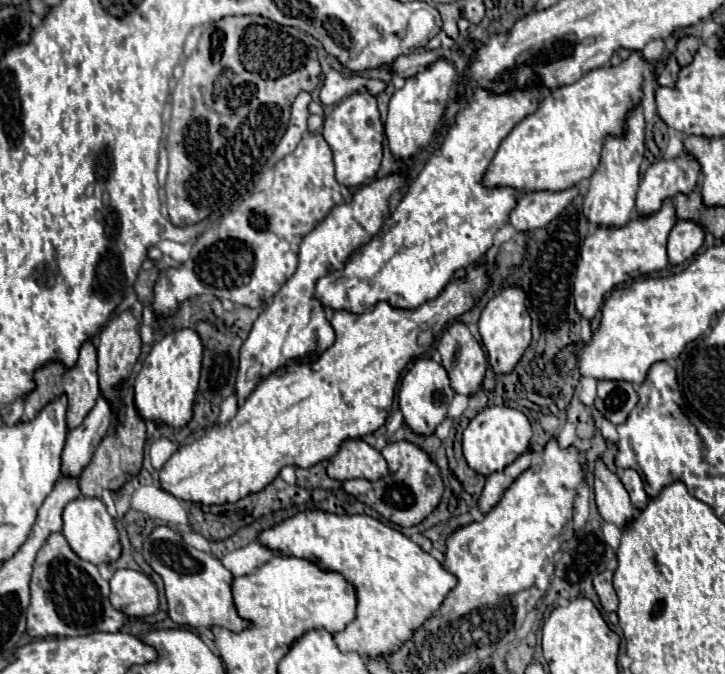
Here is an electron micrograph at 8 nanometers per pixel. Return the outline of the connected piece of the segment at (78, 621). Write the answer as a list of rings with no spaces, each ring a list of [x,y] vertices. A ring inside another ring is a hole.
[[[52,532],[34,560],[30,580],[30,608],[28,608],[28,636],[82,636],[92,632],[118,632],[128,620],[126,614],[116,610],[110,600],[108,582],[100,576],[92,562],[82,560],[68,546],[62,532]]]

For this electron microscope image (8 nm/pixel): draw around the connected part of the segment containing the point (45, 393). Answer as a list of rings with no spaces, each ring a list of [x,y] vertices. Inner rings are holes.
[[[92,340],[84,342],[82,352],[80,352],[80,358],[78,358],[78,362],[72,368],[64,366],[62,362],[48,362],[42,368],[38,368],[34,372],[34,384],[36,386],[26,396],[26,406],[24,406],[22,420],[32,420],[40,412],[40,408],[44,408],[44,404],[48,404],[50,400],[54,400],[60,394],[66,394],[68,396],[68,414],[66,414],[68,428],[80,426],[82,420],[86,418],[86,414],[94,408],[96,398],[100,396],[98,372],[96,370],[98,370],[98,352],[96,352],[96,346],[94,346]]]

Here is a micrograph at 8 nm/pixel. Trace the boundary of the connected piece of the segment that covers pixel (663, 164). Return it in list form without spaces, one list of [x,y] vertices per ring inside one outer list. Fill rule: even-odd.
[[[682,152],[672,160],[656,160],[646,170],[640,190],[636,196],[636,212],[638,214],[652,214],[656,208],[662,206],[664,198],[676,196],[676,192],[692,192],[696,188],[700,176],[698,160]]]

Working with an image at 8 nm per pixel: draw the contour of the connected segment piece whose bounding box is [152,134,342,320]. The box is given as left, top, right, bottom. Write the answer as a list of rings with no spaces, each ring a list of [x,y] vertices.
[[[308,134],[294,152],[284,156],[274,170],[274,182],[270,188],[260,190],[246,200],[242,200],[232,212],[222,216],[220,224],[204,230],[192,250],[190,250],[190,260],[180,264],[178,268],[166,268],[160,272],[160,280],[154,286],[154,302],[152,310],[158,320],[166,320],[176,316],[178,308],[196,296],[210,294],[222,300],[226,310],[232,310],[234,304],[244,304],[250,306],[252,310],[258,310],[258,316],[261,312],[260,306],[270,304],[270,298],[282,288],[282,284],[296,272],[296,252],[300,246],[300,240],[330,212],[332,206],[342,202],[340,194],[340,184],[334,178],[334,152],[324,140],[322,134]]]

